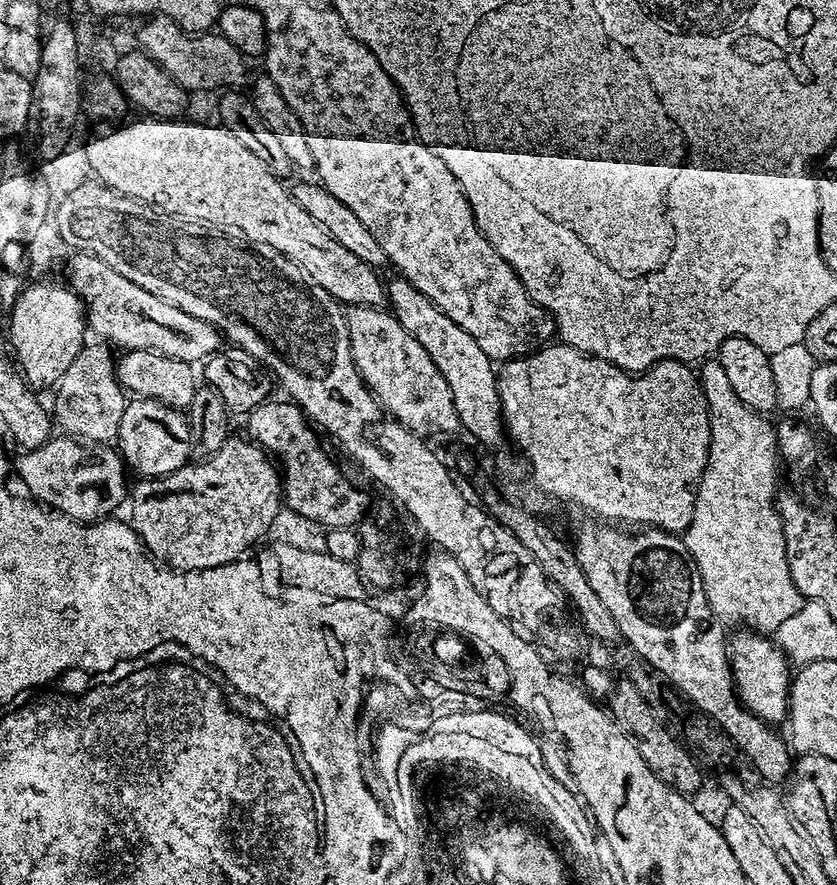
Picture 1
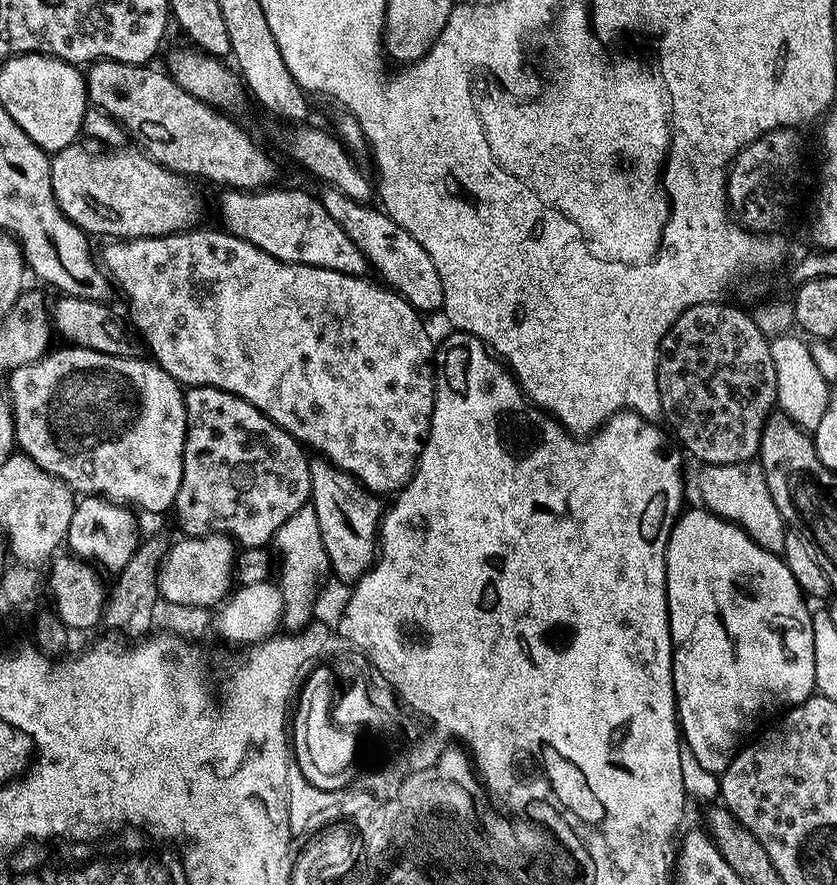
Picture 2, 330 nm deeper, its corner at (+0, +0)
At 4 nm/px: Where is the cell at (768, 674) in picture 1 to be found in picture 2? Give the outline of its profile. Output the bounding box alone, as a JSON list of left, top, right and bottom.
[666,506,816,774]

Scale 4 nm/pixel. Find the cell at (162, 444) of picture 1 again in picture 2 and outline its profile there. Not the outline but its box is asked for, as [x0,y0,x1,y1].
[67,495,142,573]

